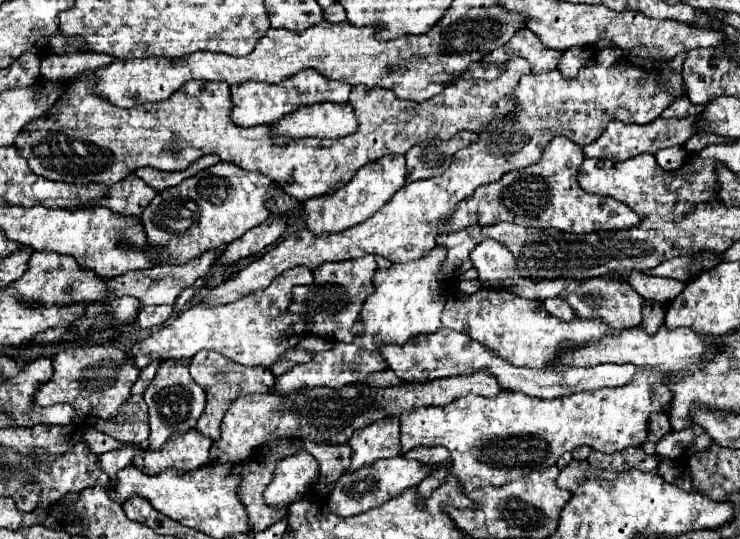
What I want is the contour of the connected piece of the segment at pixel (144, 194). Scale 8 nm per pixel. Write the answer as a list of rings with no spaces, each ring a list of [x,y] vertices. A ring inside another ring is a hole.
[[[128,174],[124,180],[112,186],[112,194],[100,202],[100,206],[116,212],[116,214],[128,214],[134,218],[140,218],[144,208],[150,204],[150,200],[158,194],[158,190],[150,188],[148,184],[140,182],[136,174]]]

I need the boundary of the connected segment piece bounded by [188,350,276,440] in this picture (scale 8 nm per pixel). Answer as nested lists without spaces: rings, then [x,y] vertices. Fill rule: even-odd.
[[[200,350],[188,364],[190,374],[194,378],[194,382],[204,390],[206,394],[206,410],[202,412],[196,430],[202,432],[204,436],[218,440],[220,438],[220,424],[224,418],[224,412],[230,408],[230,404],[246,394],[256,394],[256,392],[270,392],[276,378],[274,374],[264,368],[264,366],[242,366],[232,362],[230,358],[224,358],[220,352],[212,352],[212,350]]]

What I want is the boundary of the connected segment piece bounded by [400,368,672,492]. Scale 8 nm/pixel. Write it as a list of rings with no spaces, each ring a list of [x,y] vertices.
[[[638,368],[636,378],[620,388],[598,388],[594,392],[576,392],[556,400],[532,398],[520,392],[500,392],[492,398],[468,394],[444,406],[426,406],[420,410],[408,410],[402,416],[402,452],[406,454],[418,446],[444,446],[450,452],[450,474],[456,474],[460,484],[472,492],[484,486],[502,486],[516,476],[540,470],[558,462],[564,452],[572,452],[578,446],[590,446],[602,454],[612,454],[628,446],[640,446],[648,436],[648,418],[652,412],[662,412],[662,406],[672,400],[670,388],[662,382],[662,376],[650,368]]]

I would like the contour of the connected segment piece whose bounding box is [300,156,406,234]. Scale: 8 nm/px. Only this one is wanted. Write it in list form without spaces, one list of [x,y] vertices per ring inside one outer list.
[[[384,156],[360,168],[356,176],[332,196],[320,196],[320,198],[306,200],[300,214],[308,230],[312,230],[314,234],[334,234],[334,232],[346,230],[350,226],[356,226],[358,222],[364,222],[376,210],[380,210],[384,202],[388,202],[388,198],[392,198],[392,194],[404,186],[404,178],[406,178],[404,156]]]

